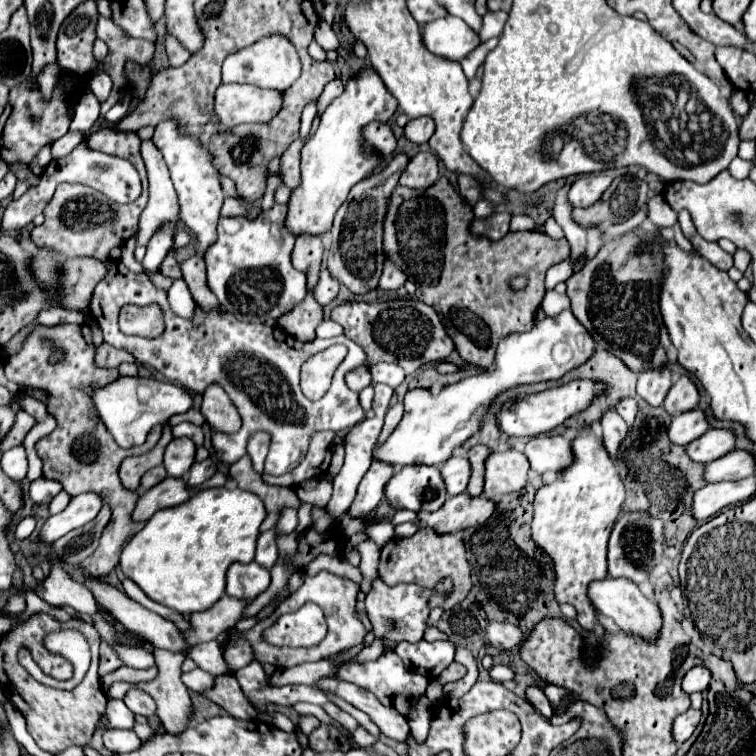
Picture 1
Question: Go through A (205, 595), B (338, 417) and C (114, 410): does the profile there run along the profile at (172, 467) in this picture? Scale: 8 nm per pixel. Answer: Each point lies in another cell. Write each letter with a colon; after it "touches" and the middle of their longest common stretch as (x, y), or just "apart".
A: apart
B: apart
C: apart

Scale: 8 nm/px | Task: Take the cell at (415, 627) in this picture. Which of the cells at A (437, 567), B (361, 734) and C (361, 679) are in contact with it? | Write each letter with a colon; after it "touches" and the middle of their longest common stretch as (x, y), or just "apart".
A: touches (402, 583)
B: apart
C: touches (368, 660)

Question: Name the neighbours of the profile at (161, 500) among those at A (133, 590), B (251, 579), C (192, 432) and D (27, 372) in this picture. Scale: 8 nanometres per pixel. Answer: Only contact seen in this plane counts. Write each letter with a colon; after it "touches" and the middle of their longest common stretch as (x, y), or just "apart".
A: apart
B: apart
C: apart
D: touches (134, 510)

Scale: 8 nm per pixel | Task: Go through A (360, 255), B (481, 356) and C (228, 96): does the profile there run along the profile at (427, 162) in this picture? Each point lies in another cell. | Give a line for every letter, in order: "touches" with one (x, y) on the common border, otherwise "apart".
A: touches (403, 169)
B: touches (418, 188)
C: apart

